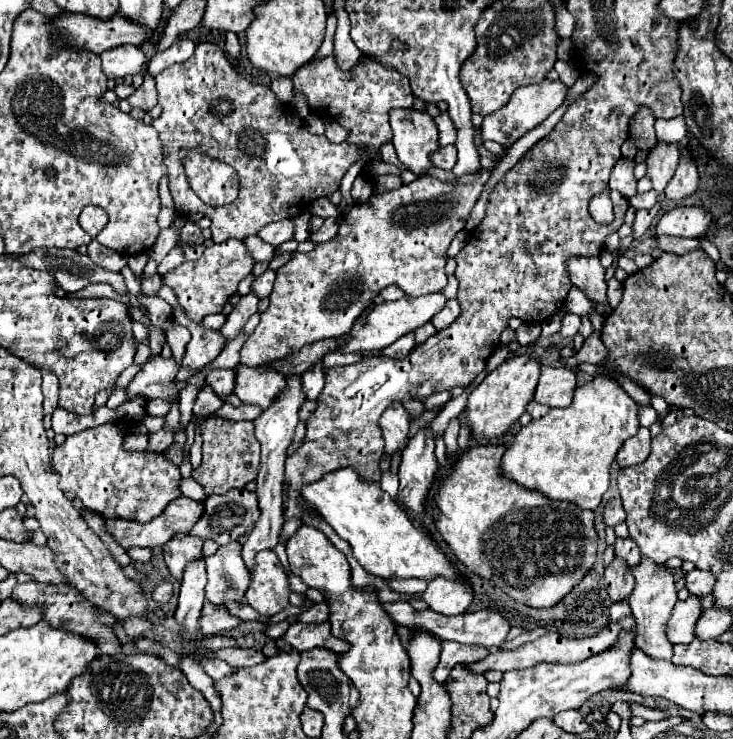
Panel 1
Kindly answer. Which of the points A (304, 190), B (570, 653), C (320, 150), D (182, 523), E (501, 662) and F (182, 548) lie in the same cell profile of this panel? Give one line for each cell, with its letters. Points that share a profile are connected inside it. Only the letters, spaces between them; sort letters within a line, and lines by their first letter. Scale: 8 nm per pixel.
A C
B E
D
F

